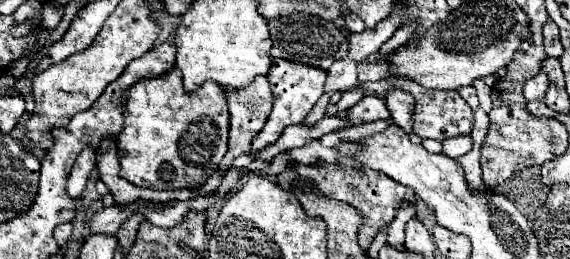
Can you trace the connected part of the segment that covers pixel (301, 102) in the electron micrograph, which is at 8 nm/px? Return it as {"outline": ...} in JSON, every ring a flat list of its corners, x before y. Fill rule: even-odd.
{"outline":[[273,60,271,72,267,72,267,78,269,78,275,102,273,102,273,110,269,114,267,124,255,136,255,140,251,142,251,152,249,152,251,156,255,156,263,148,275,144,287,126,303,124,305,122,307,114,311,112,311,108,315,106,315,102,323,94,325,76,327,76,327,72,323,72,319,68,313,68,313,66,305,66,305,64,297,64,297,62,289,62,289,60]]}

